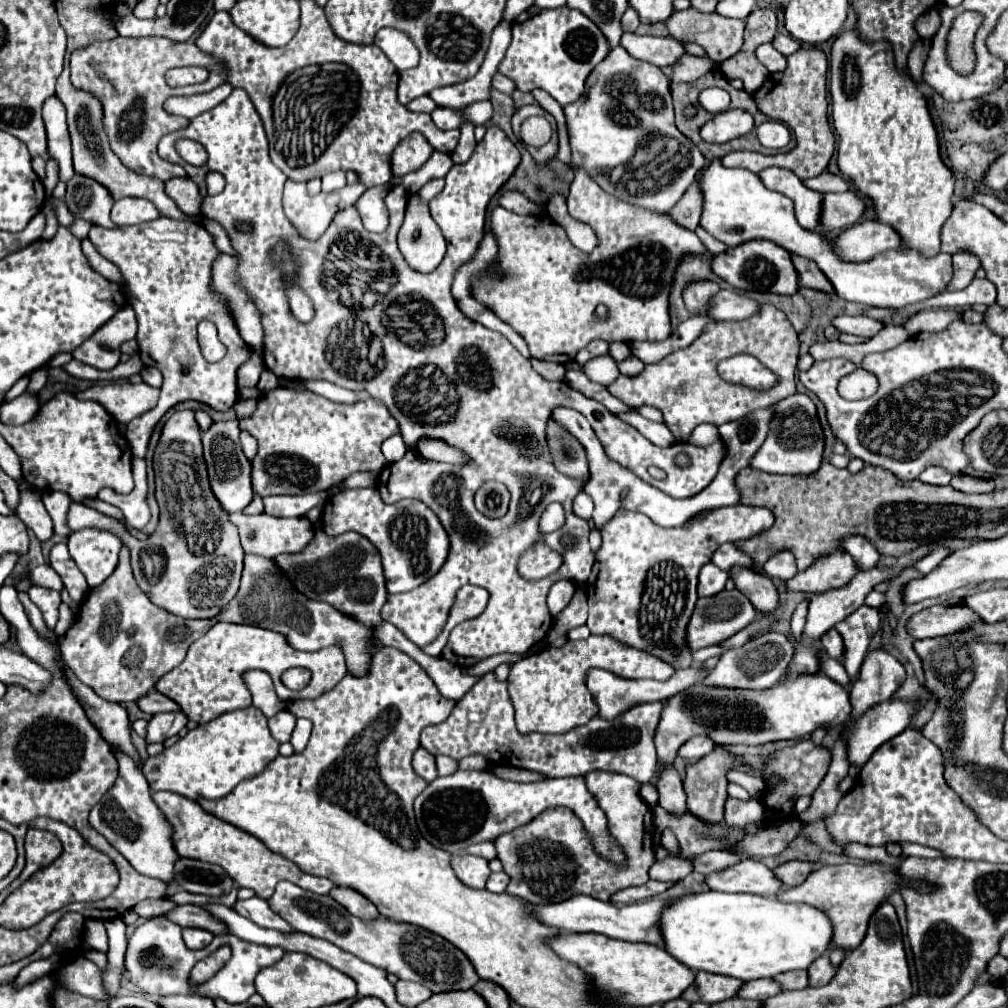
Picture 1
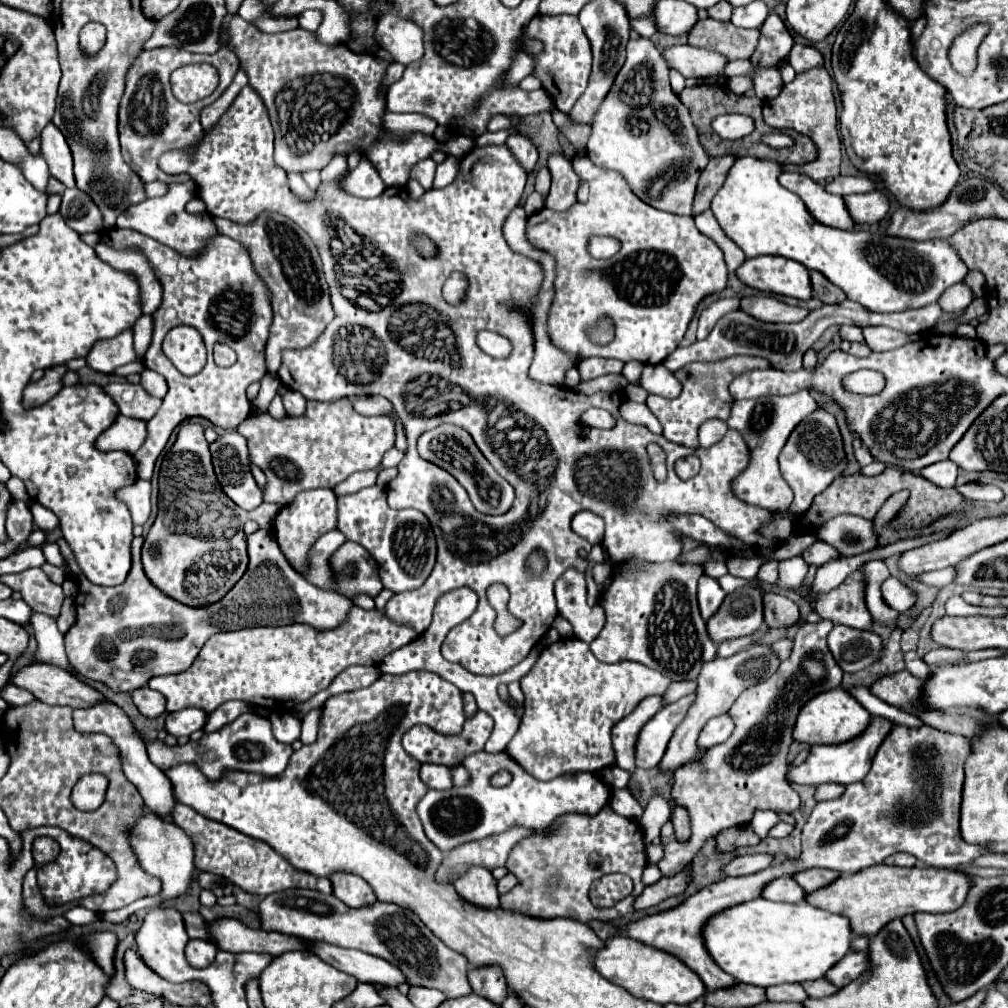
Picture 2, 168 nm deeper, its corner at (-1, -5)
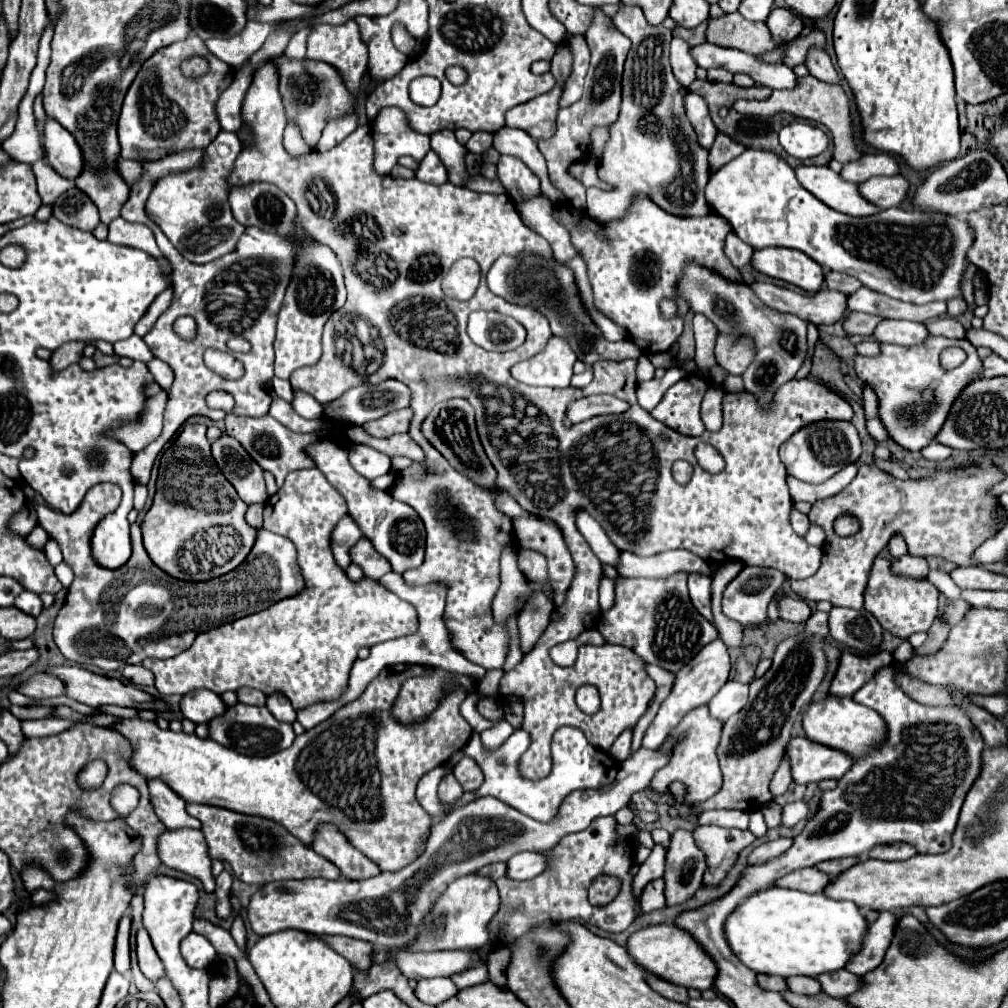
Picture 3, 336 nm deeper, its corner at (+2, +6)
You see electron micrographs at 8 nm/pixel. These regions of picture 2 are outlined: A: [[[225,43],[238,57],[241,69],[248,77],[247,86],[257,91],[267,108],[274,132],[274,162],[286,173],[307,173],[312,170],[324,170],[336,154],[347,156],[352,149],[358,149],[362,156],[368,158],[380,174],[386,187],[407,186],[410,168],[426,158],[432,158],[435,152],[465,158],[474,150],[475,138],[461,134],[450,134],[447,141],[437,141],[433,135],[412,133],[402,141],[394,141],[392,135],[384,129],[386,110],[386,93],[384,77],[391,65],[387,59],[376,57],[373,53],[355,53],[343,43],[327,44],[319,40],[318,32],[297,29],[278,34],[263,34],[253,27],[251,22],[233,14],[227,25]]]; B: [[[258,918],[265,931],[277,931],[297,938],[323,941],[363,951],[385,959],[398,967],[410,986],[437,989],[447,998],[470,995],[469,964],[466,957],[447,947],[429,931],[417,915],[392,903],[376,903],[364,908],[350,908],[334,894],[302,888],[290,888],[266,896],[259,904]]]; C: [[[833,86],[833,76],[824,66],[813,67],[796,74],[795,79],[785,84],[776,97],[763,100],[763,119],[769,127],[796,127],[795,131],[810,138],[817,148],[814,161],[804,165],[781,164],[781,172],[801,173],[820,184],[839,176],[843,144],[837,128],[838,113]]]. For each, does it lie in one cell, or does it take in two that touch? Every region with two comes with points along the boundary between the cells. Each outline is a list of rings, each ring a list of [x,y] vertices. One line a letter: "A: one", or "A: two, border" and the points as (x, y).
A: one
B: one
C: one

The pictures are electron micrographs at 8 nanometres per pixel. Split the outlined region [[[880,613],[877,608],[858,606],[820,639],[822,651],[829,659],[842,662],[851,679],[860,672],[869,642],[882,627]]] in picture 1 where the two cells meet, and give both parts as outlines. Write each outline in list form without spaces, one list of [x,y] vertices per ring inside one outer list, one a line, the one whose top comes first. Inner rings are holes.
[[[858,606],[857,610],[834,626],[843,637],[845,653],[842,664],[851,679],[860,672],[863,659],[868,654],[869,642],[882,627],[880,613],[877,608]]]
[[[835,627],[829,629],[828,633],[824,637],[821,637],[820,647],[822,647],[822,651],[826,653],[826,656],[829,656],[829,659],[842,662],[845,645],[843,643],[843,637]]]

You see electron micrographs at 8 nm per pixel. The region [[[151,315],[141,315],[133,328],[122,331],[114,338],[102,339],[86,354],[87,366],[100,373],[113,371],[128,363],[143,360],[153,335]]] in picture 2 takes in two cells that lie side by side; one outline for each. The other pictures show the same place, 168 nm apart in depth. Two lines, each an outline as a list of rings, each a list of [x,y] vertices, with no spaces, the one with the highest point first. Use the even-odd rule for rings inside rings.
[[[141,315],[141,318],[133,325],[133,348],[137,360],[143,360],[144,354],[149,348],[153,335],[153,320],[151,315]]]
[[[129,328],[114,338],[96,342],[85,356],[86,367],[100,373],[113,374],[116,368],[137,361],[133,348],[133,335],[133,328]]]

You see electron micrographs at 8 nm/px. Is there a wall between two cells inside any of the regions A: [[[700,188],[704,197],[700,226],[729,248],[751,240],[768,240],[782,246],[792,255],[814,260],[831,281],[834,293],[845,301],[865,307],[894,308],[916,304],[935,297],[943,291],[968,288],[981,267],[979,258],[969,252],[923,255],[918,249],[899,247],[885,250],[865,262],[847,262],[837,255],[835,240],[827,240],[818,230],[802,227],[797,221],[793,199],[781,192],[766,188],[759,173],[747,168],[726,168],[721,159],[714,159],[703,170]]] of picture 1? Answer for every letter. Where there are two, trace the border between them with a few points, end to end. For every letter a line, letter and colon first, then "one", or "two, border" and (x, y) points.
A: two, border (952, 255), (952, 273), (945, 286), (946, 290)

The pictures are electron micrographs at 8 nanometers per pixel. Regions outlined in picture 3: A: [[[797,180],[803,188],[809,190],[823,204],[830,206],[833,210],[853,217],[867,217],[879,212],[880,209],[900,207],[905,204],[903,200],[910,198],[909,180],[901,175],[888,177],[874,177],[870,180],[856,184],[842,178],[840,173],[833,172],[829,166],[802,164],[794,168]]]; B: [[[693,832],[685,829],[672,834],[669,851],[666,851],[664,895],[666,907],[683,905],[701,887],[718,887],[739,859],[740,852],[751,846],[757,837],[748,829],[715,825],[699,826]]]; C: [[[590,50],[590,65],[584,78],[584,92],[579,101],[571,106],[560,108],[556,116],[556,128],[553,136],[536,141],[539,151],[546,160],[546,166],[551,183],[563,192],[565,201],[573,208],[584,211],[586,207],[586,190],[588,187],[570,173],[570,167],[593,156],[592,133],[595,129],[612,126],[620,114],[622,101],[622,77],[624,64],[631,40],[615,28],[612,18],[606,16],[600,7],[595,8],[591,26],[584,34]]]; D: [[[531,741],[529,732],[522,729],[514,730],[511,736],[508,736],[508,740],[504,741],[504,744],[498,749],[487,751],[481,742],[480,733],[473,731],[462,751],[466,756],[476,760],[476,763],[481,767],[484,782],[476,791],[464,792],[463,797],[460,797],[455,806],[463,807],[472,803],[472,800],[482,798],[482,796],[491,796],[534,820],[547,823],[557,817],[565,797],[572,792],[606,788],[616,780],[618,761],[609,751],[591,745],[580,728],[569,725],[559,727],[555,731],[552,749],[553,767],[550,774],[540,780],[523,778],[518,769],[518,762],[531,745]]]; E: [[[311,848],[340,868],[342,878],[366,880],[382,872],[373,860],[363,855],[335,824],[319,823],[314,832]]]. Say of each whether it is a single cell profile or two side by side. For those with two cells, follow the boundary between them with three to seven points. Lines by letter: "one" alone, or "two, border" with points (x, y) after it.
A: two, border (858, 185), (860, 193), (879, 209)
B: two, border (692, 832), (691, 835), (694, 843), (705, 855), (706, 867), (701, 879), (702, 886)
C: one
D: one
E: one

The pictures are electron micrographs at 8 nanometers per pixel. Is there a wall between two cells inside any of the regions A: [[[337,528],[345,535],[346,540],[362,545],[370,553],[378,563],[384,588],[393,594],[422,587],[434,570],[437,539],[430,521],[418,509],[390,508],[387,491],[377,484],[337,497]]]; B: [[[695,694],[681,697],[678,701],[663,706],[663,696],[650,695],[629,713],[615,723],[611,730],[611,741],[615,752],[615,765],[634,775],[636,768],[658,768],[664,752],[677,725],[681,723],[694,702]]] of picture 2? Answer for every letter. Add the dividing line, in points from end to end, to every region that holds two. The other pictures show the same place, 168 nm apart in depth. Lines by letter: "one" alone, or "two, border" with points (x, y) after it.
A: one
B: two, border (662, 705), (638, 732), (633, 747), (634, 764), (637, 767)

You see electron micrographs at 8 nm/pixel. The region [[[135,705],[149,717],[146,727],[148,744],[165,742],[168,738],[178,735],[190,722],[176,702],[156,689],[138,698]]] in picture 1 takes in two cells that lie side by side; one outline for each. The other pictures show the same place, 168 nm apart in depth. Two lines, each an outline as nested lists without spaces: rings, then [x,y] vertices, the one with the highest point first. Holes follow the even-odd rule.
[[[156,689],[138,698],[135,705],[140,708],[142,712],[146,713],[148,717],[161,712],[173,712],[179,711],[180,709],[176,702],[173,702],[169,697],[165,697]]]
[[[182,710],[173,712],[161,712],[149,716],[147,725],[146,742],[148,744],[165,742],[168,738],[178,735],[182,728],[187,726],[188,717]]]

